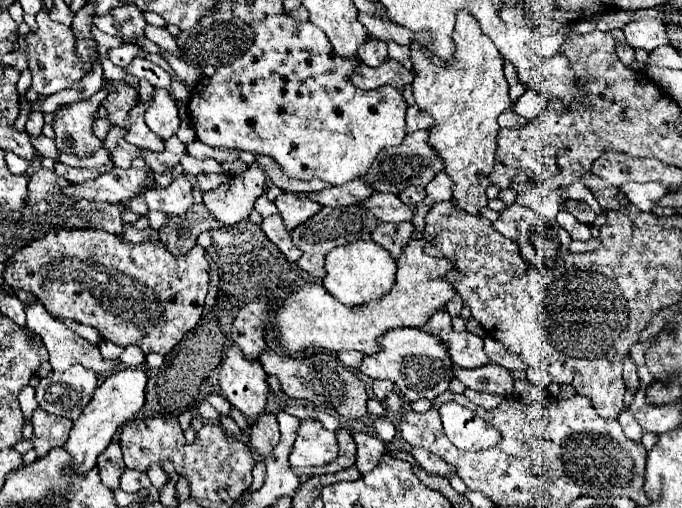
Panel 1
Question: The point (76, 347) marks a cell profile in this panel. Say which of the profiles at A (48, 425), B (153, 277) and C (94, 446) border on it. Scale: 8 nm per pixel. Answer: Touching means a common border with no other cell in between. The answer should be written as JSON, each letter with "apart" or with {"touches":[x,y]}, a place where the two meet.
{"A":"apart","B":{"touches":[46,309]},"C":{"touches":[111,372]}}

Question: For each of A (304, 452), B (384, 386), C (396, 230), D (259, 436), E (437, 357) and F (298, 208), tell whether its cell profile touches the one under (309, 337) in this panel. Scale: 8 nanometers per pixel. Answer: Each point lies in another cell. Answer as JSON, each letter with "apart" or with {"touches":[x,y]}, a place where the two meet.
{"A":"apart","B":"apart","C":{"touches":[403,249]},"D":"apart","E":{"touches":[388,331]},"F":"apart"}

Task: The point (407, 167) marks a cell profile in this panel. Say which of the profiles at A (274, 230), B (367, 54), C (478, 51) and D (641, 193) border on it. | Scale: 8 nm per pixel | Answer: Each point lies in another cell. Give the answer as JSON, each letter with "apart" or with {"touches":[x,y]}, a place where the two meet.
{"A":"apart","B":"apart","C":{"touches":[435,150]},"D":"apart"}

